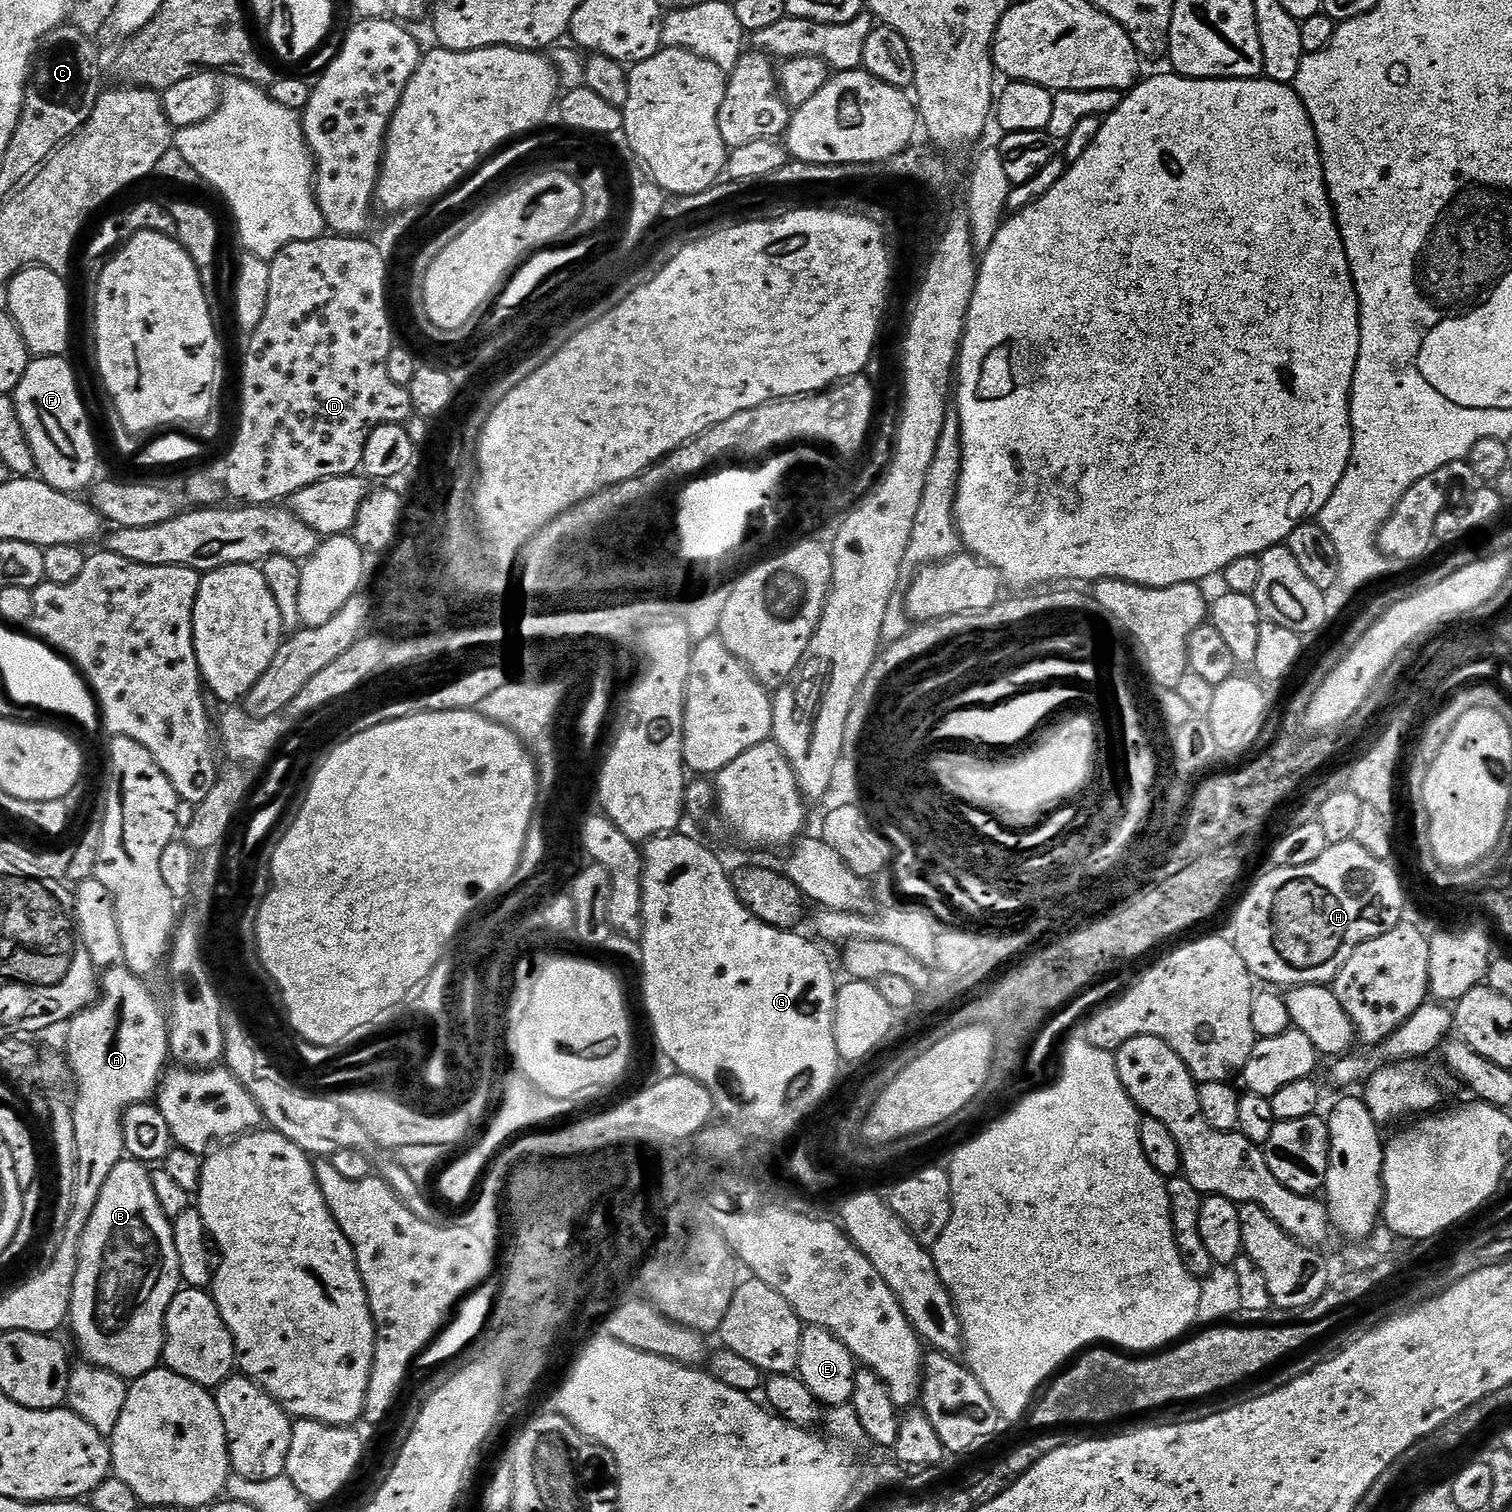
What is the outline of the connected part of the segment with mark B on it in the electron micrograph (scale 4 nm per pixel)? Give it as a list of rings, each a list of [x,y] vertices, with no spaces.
[[[122,1159],[114,1170],[110,1170],[110,1178],[106,1178],[106,1186],[102,1186],[102,1194],[98,1194],[98,1206],[94,1206],[94,1214],[90,1214],[90,1222],[80,1239],[78,1270],[72,1287],[70,1329],[84,1355],[81,1357],[98,1368],[123,1376],[129,1382],[154,1370],[164,1354],[166,1314],[181,1287],[172,1221],[162,1206],[158,1206],[152,1172],[138,1160]]]

